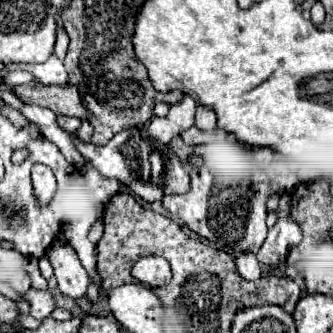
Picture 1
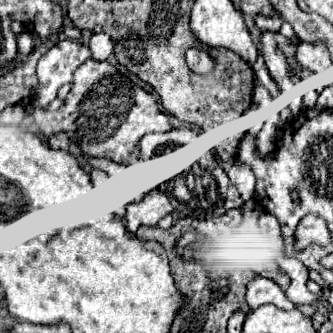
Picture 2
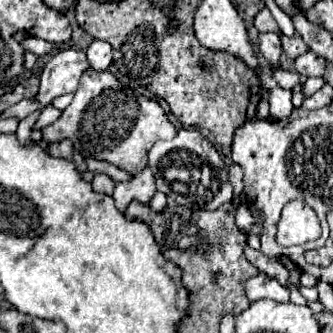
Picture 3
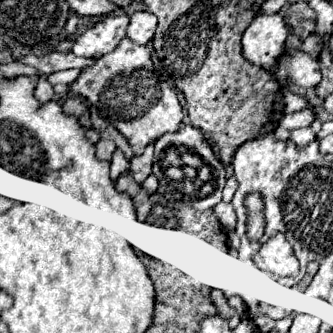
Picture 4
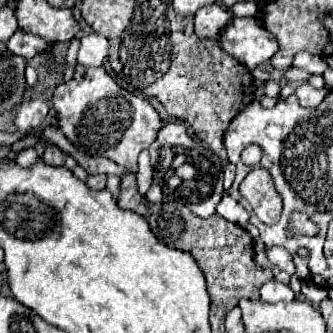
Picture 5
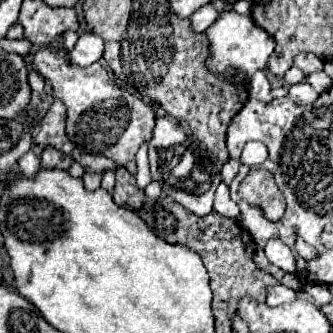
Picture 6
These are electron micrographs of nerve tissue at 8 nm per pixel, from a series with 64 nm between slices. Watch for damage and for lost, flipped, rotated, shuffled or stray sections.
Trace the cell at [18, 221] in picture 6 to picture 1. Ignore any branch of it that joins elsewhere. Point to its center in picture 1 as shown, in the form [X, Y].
[277, 79]

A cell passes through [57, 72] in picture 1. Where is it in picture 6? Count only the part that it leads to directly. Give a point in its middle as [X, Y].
[277, 295]

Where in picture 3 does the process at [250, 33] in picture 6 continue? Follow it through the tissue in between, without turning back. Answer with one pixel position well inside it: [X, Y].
[270, 45]

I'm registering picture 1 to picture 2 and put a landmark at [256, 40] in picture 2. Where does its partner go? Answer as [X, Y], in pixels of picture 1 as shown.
[96, 299]

